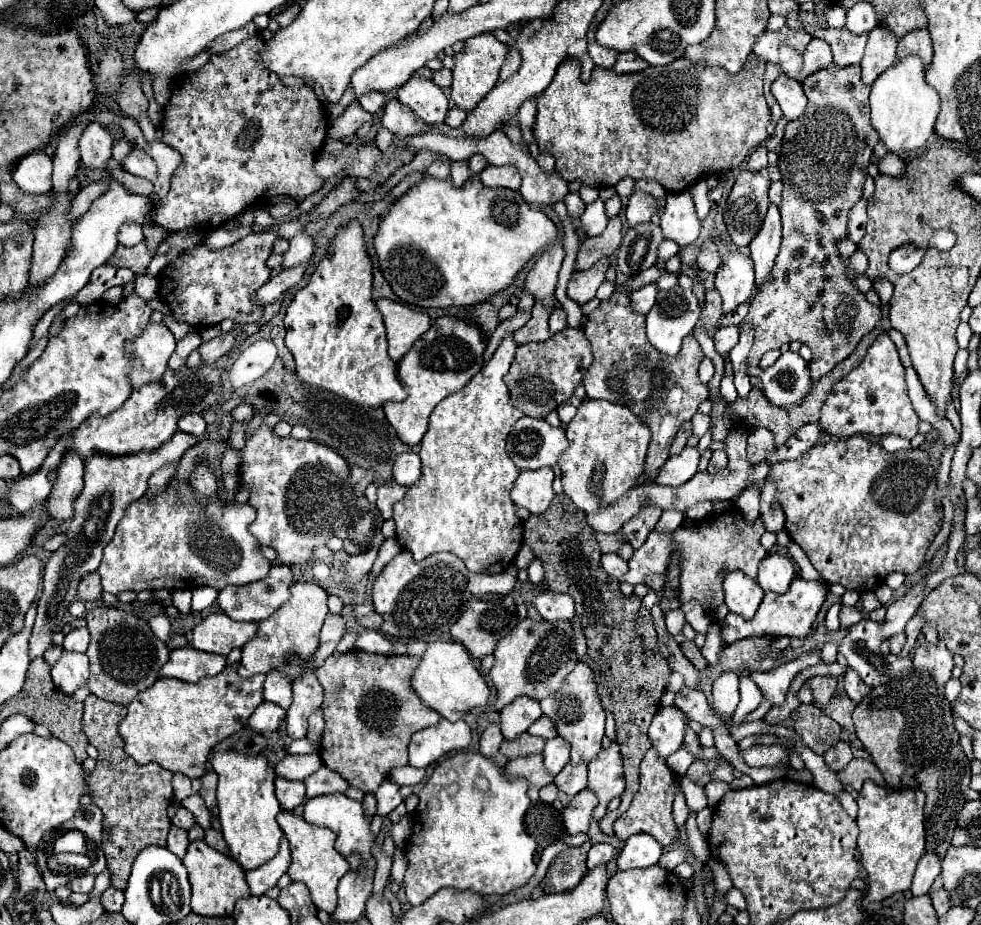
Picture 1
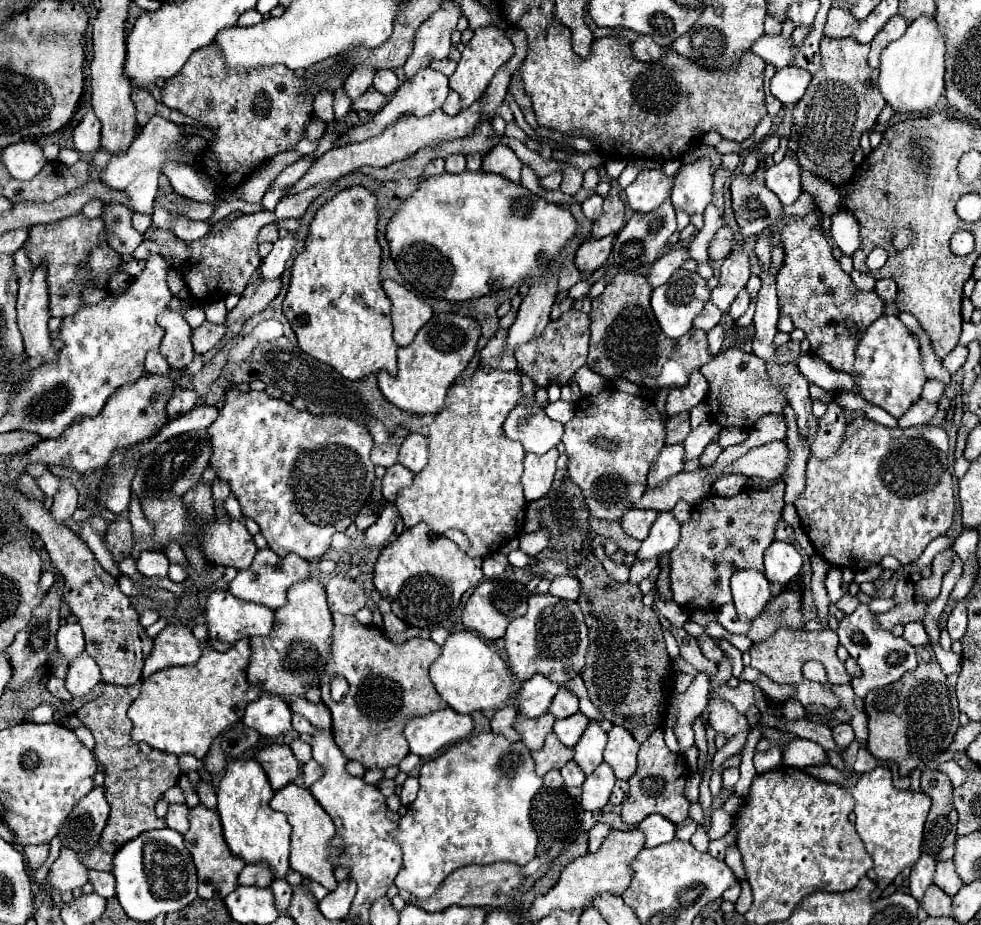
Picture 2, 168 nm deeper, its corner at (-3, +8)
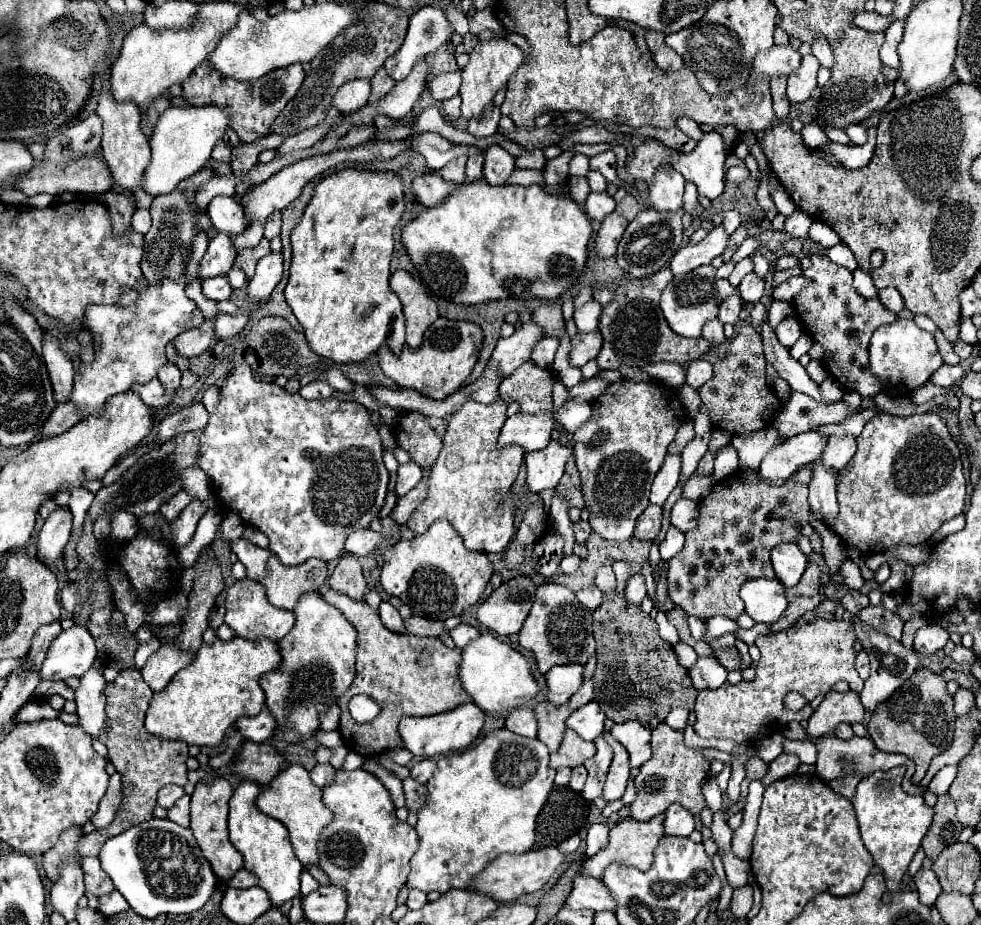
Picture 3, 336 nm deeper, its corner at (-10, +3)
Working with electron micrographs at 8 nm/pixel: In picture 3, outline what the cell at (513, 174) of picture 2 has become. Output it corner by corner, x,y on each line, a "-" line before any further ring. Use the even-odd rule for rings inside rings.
491,144
485,150
485,164
483,164
483,176
491,186
505,184
505,180
515,170
515,158
503,150
497,144

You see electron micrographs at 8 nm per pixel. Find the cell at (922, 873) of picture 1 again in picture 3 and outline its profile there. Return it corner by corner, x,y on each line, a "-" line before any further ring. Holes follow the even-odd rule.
921,868
915,876
913,876
915,884
917,884
917,892
919,892
919,900
927,906
933,906
937,896
941,894
941,886
937,882
937,876
933,870
925,870

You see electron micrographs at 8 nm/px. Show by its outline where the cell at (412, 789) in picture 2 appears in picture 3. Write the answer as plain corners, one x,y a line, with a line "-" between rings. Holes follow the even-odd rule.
425,758
425,760
421,760
421,762
415,762
415,764
411,766
411,776
413,776
417,782
425,784
425,782
427,782
427,780
433,776
435,768
437,768
437,762
435,762
435,760
429,760
429,758

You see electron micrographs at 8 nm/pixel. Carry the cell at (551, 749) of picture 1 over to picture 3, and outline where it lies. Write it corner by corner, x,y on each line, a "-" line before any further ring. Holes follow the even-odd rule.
591,700
587,706
581,706
571,712
571,716
567,718
567,728
575,730
581,738
595,740
605,730
603,722
605,722
605,714
601,712
599,704

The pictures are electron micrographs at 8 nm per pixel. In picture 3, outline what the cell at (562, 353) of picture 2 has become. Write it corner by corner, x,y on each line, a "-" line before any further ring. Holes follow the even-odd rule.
589,332
589,334
575,334
571,338
571,364
573,366
583,366
587,364
591,358
597,358
599,350
601,350
601,332

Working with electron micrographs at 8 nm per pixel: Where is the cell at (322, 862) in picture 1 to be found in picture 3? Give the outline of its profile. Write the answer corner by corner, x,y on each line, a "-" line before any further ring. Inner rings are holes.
291,764
291,766
283,768
267,786
261,788
255,804
263,814
277,818
279,822
285,824
285,828
289,830
291,846
303,866
317,864
315,840
319,838
319,830
323,830
323,826
327,826
327,822
331,822
333,814
321,802
321,788
311,782
309,772
303,766

